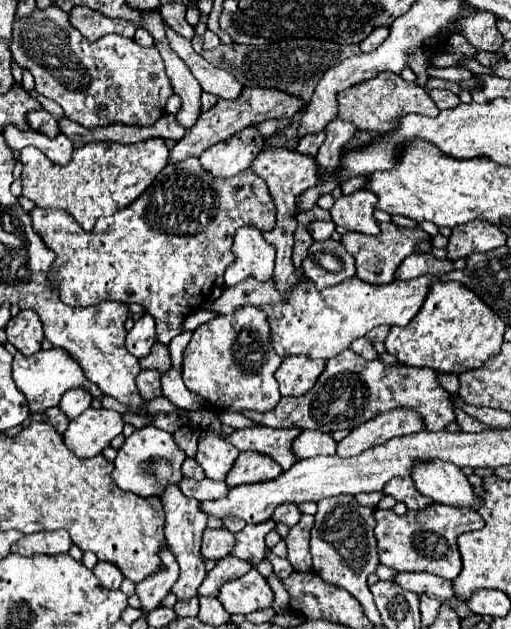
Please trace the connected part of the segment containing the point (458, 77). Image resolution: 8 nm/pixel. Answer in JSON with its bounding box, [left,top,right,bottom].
[427,64,473,82]

